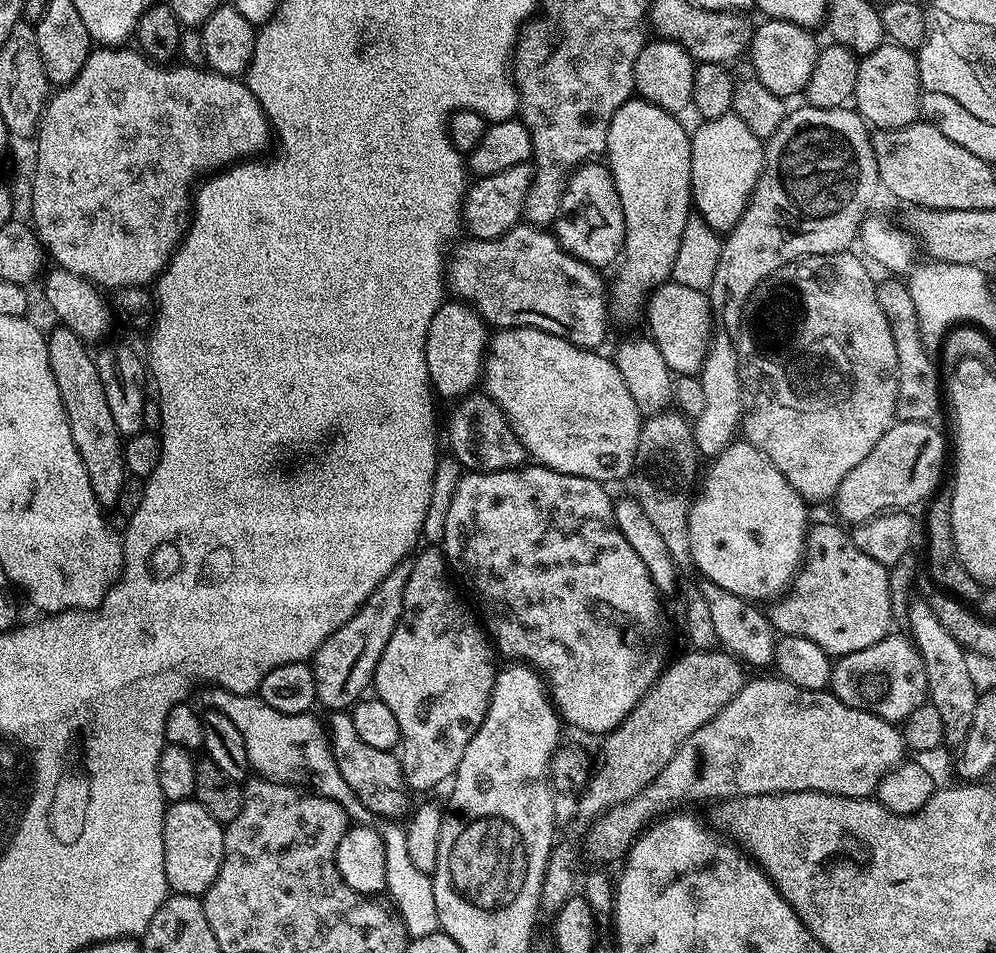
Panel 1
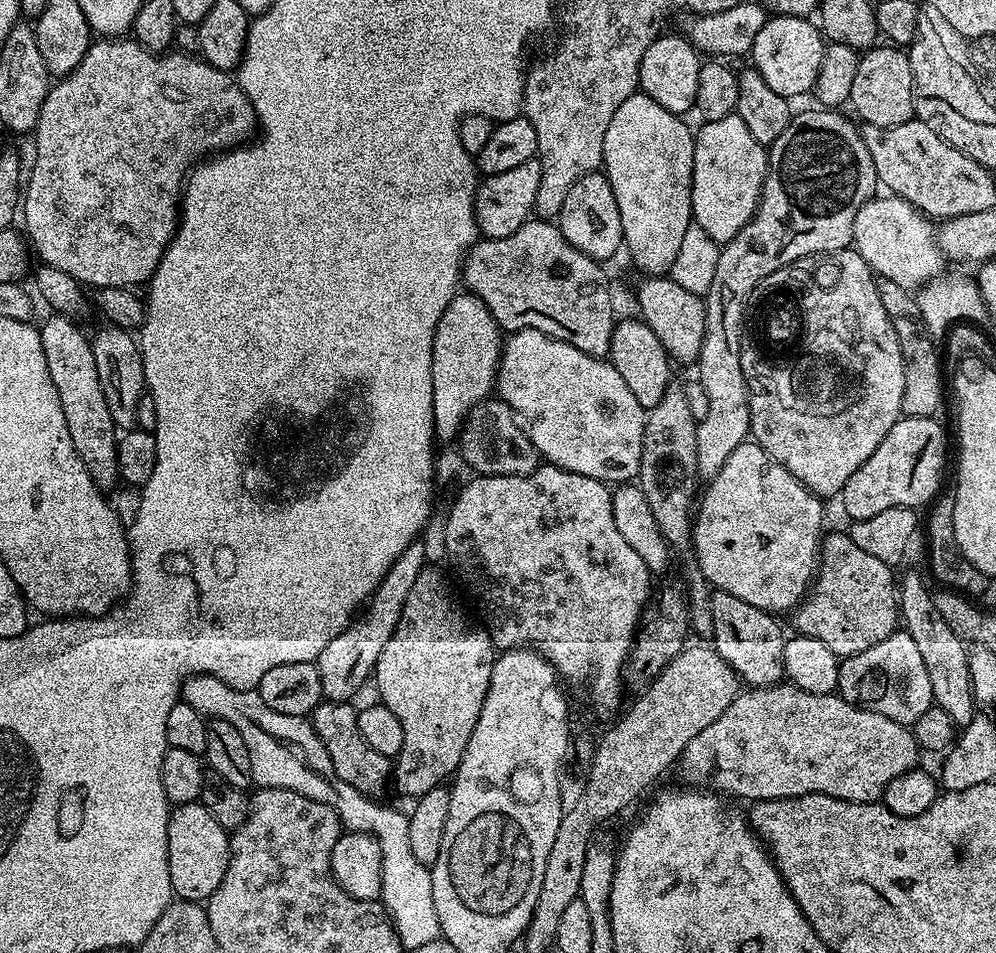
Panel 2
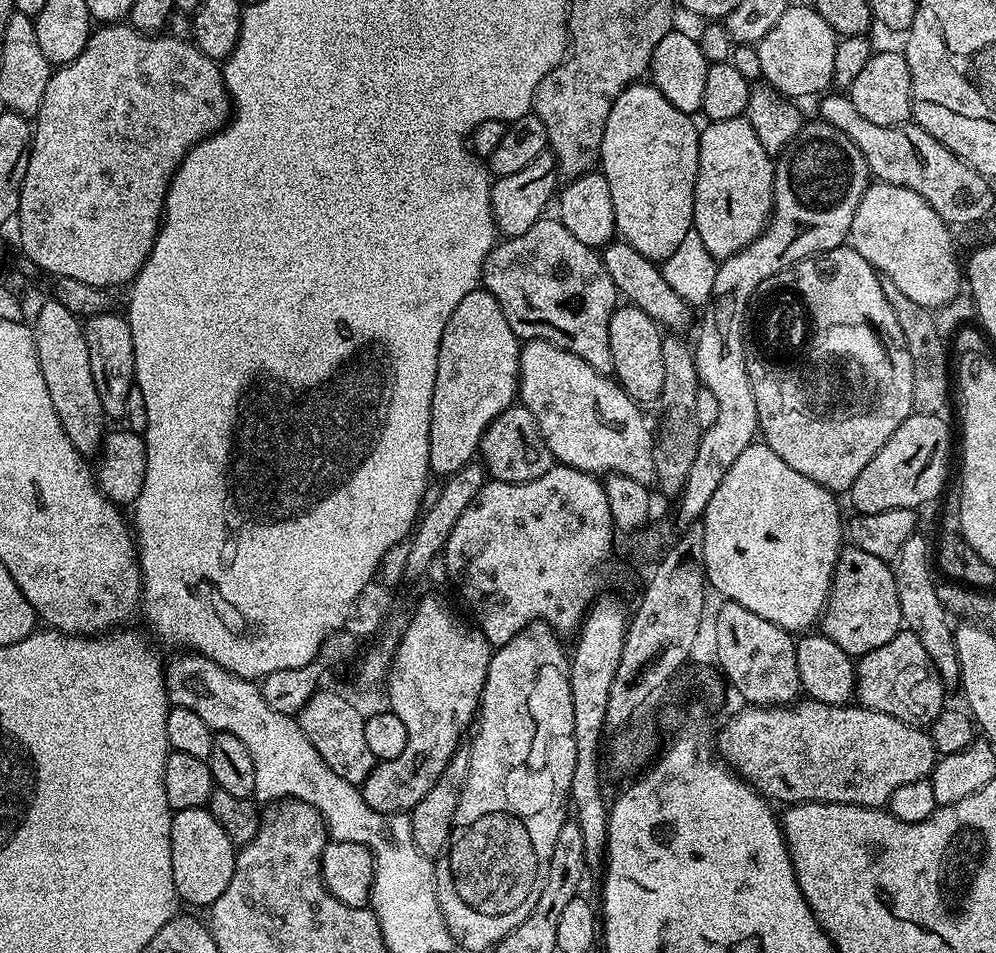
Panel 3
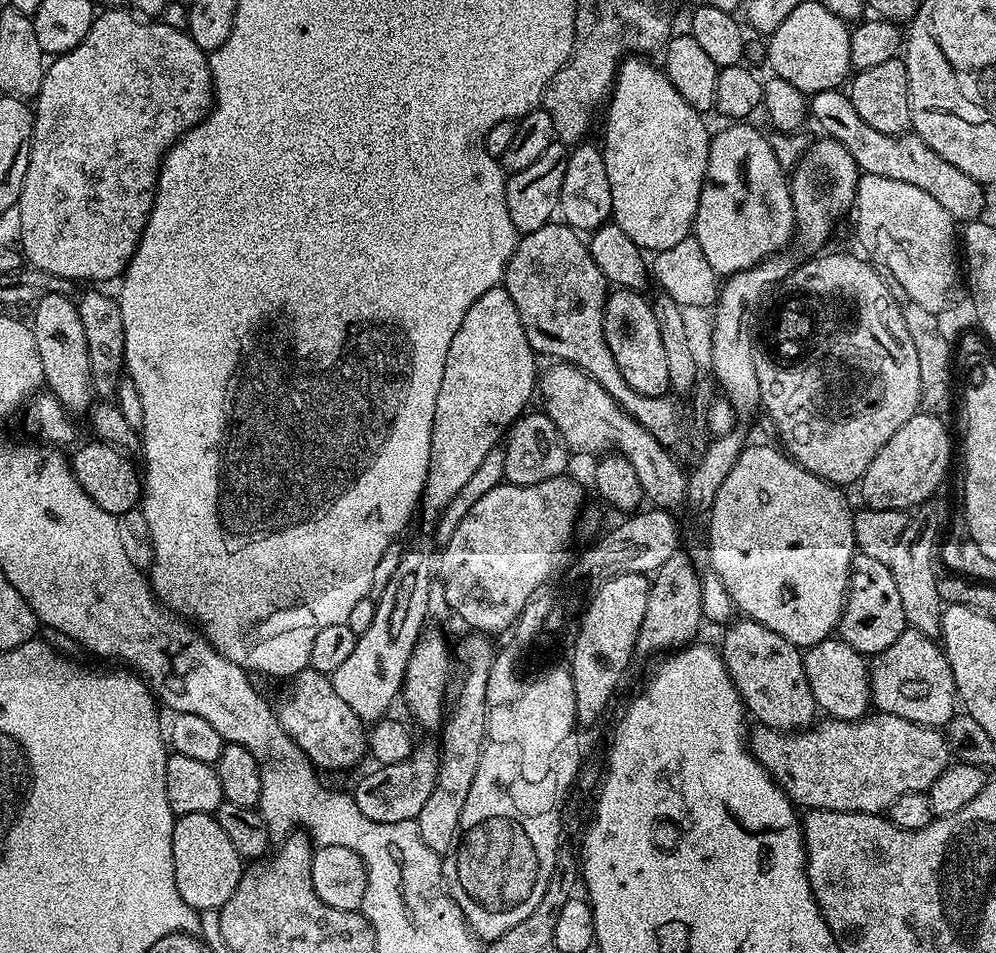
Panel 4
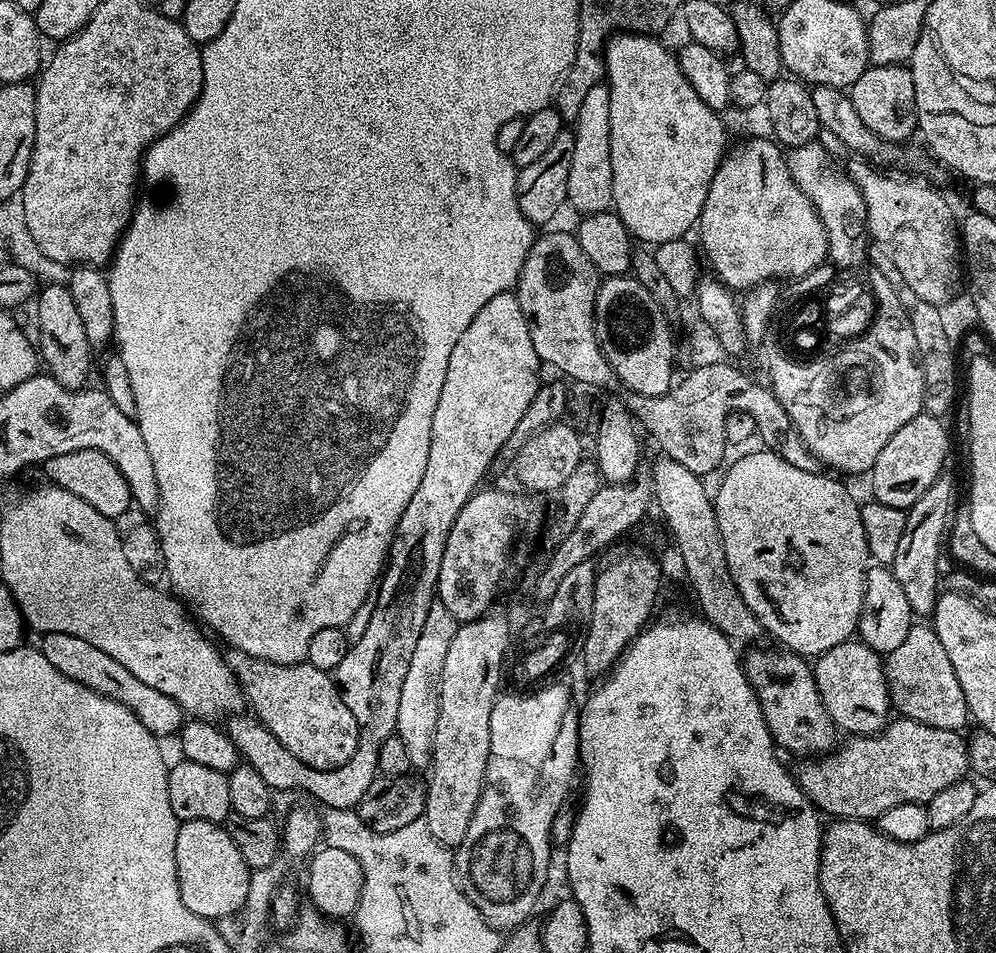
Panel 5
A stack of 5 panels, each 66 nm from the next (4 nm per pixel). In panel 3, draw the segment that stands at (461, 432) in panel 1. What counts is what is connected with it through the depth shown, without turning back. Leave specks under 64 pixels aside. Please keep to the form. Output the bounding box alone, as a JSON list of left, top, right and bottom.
[478,404,556,484]

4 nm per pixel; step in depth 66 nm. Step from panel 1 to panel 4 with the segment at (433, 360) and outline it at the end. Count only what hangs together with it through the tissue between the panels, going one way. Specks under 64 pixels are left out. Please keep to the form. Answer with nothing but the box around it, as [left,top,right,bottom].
[418,286,538,522]

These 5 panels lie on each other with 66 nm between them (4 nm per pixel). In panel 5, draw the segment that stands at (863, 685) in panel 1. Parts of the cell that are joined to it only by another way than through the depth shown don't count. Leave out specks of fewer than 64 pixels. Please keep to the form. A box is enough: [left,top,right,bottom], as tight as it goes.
[883,623,969,730]

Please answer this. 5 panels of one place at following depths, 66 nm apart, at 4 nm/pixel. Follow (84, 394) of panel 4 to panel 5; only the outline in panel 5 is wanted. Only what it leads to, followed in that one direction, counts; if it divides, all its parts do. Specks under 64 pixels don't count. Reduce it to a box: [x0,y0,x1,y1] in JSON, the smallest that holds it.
[36,283,92,390]

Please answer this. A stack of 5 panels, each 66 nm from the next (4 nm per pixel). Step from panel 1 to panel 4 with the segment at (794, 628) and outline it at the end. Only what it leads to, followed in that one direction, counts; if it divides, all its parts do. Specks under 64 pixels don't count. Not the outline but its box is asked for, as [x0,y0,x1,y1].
[839,554,906,658]

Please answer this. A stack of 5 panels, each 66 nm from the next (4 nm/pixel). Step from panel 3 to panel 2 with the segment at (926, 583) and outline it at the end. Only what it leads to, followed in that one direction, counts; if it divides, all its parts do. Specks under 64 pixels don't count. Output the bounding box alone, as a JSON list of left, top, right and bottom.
[898,572,978,730]

